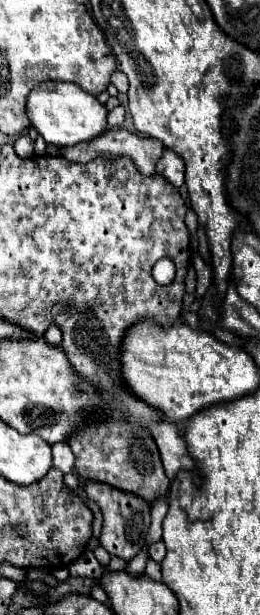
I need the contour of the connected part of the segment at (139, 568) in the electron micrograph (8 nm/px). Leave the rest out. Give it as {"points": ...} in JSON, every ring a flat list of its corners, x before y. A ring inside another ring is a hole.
{"points":[[145,547,126,566,126,571,132,576,139,576,144,573,149,553]]}

